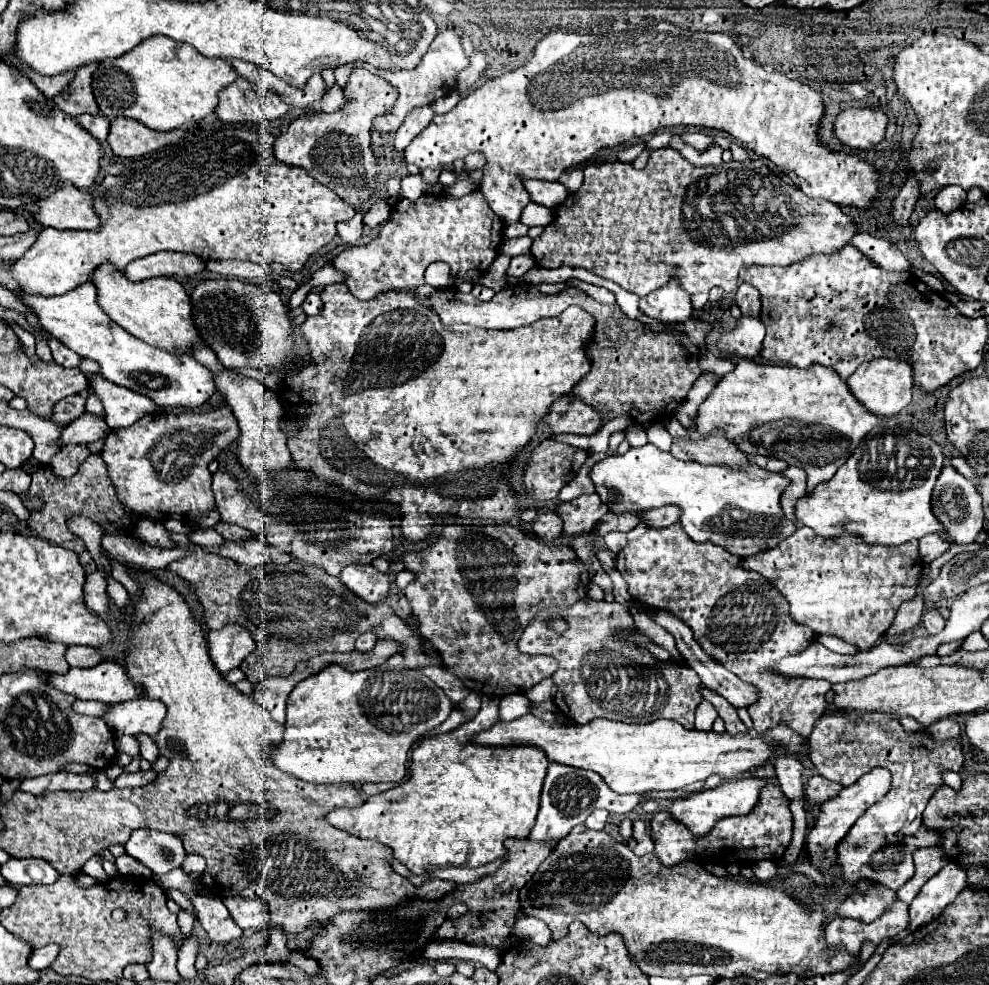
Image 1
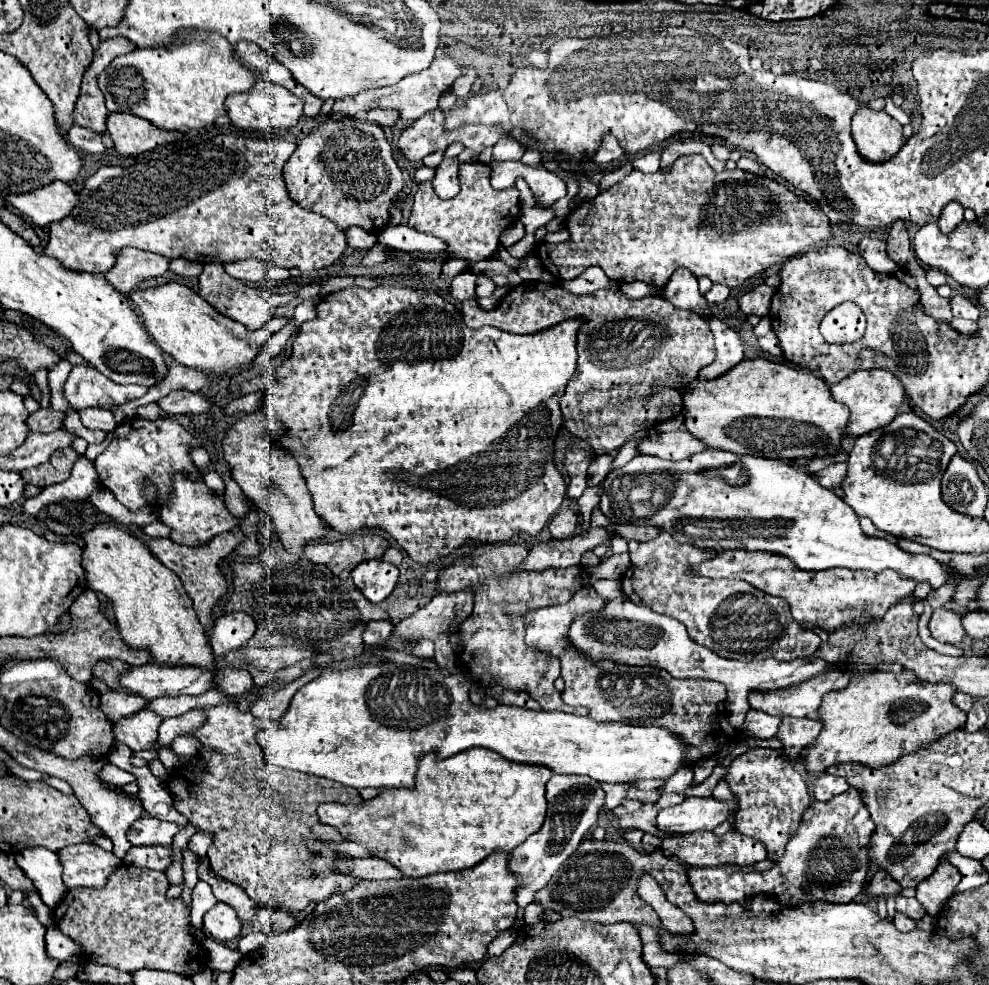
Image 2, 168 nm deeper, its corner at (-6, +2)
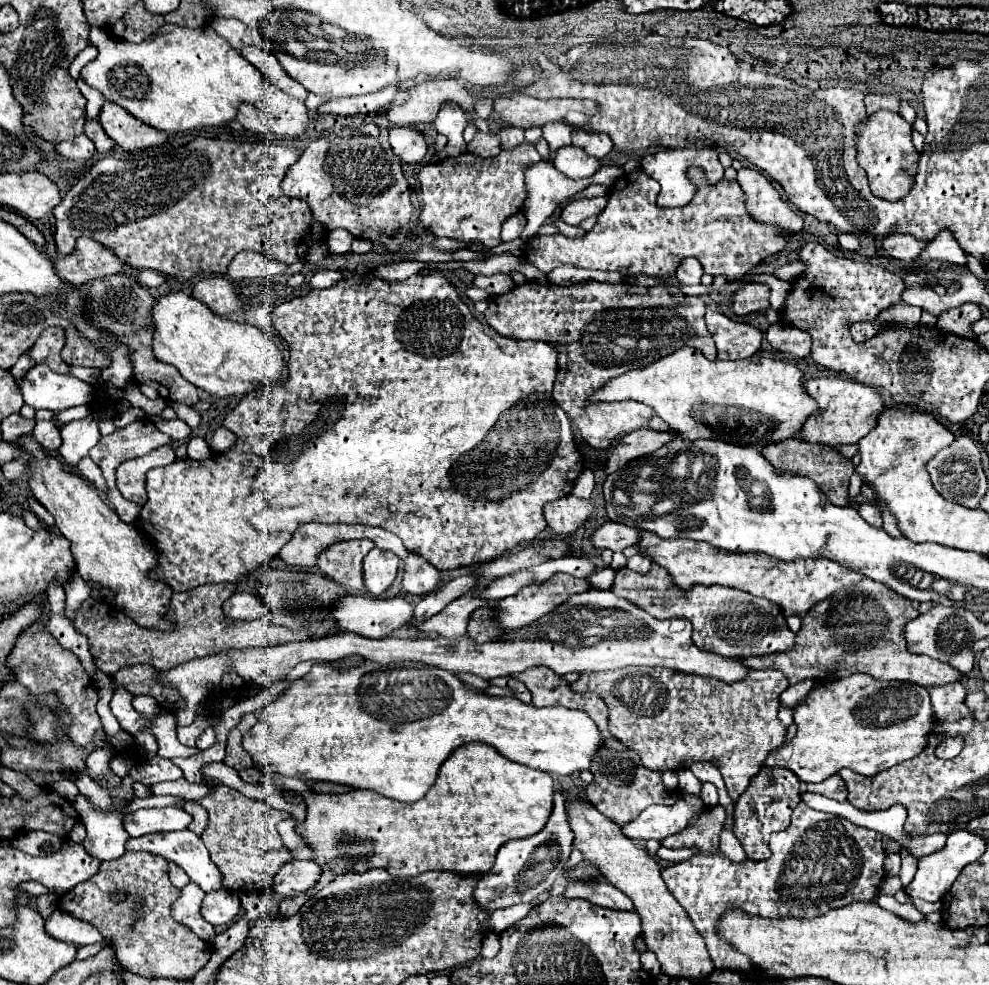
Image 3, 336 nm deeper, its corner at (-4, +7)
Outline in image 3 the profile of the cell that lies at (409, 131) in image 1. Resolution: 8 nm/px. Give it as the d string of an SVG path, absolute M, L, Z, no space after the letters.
M394 127L394 129L390 129L390 145L392 145L392 151L404 163L418 163L418 161L424 159L426 151L428 151L424 131L418 131L414 127Z

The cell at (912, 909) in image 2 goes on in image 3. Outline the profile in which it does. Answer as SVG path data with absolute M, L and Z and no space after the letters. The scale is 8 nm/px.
M910 899L910 901L912 901L912 905L914 905L920 913L924 913L924 915L942 909L942 903L940 903L940 901L938 901L938 903L928 903L928 901L922 901L922 899Z

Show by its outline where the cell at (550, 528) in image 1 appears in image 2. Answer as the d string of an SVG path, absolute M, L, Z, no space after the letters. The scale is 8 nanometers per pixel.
M566 504L554 514L554 518L550 520L550 526L548 526L548 530L554 538L574 536L576 528L578 528L578 510L576 510L576 506L566 506Z

